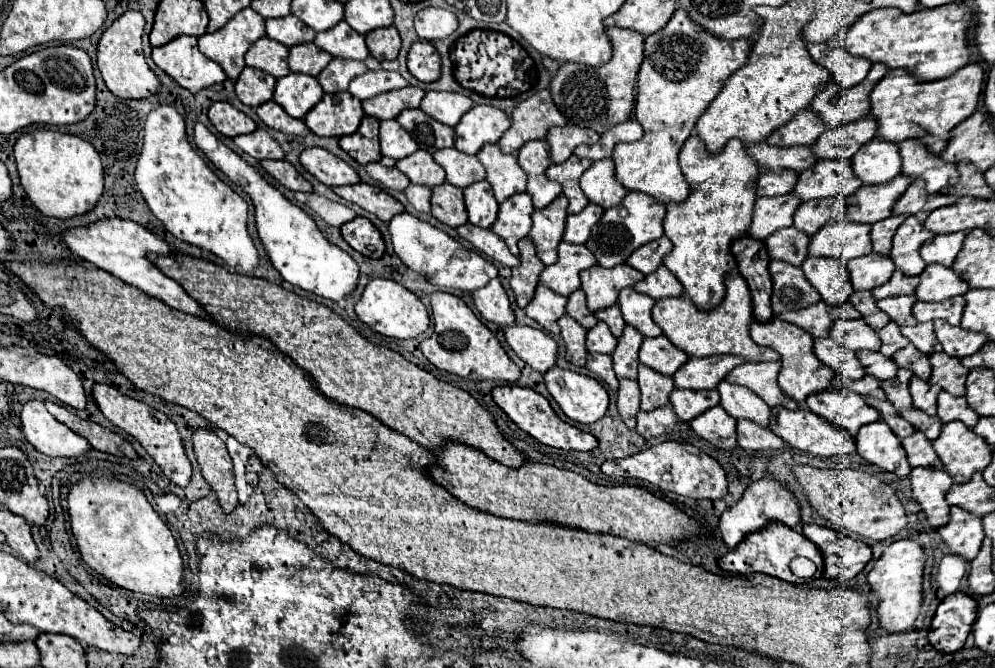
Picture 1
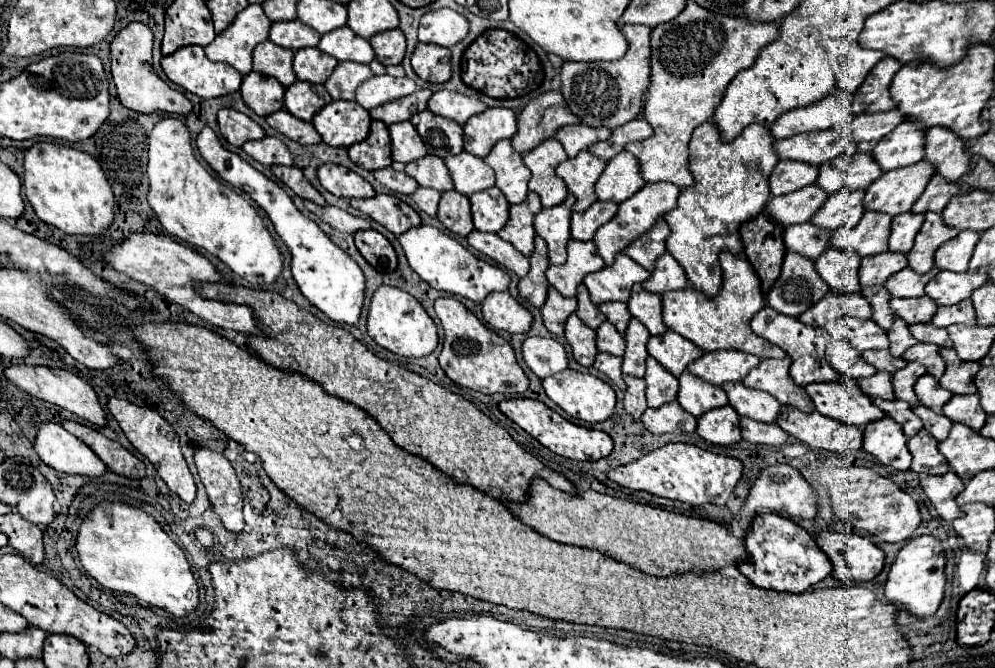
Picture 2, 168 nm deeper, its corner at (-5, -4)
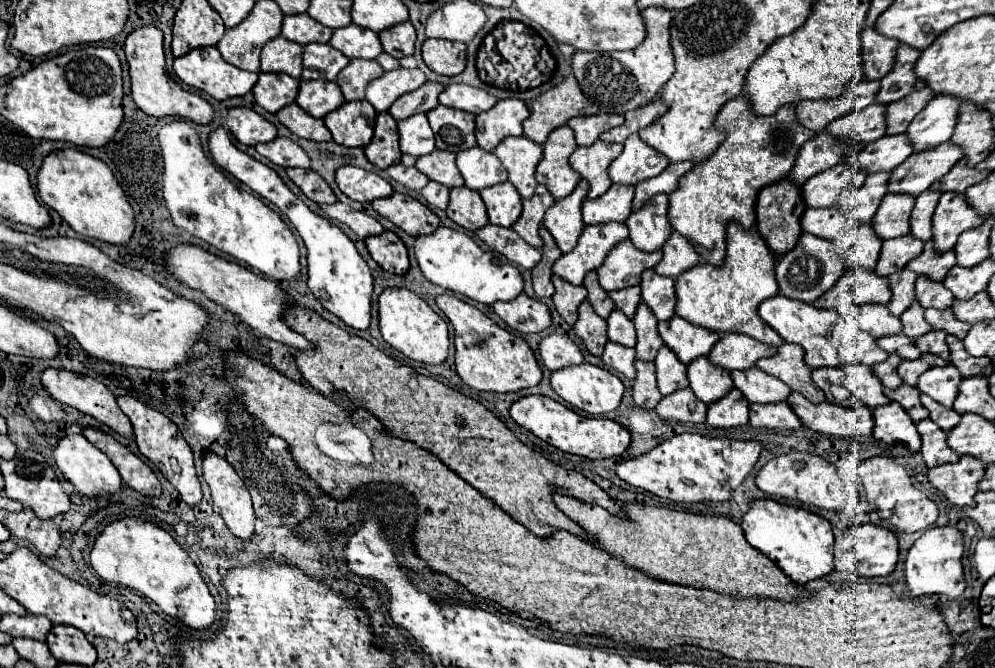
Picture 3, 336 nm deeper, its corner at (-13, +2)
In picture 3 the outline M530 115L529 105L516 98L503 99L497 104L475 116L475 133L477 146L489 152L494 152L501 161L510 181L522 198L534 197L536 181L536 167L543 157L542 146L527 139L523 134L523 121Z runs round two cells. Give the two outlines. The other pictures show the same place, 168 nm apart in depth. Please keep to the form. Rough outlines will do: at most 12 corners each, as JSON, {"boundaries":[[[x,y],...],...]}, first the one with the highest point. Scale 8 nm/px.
{"boundaries":[[[503,99],[475,116],[477,146],[489,152],[523,134],[529,105]],[[524,135],[494,149],[522,198],[534,197],[542,146]]]}

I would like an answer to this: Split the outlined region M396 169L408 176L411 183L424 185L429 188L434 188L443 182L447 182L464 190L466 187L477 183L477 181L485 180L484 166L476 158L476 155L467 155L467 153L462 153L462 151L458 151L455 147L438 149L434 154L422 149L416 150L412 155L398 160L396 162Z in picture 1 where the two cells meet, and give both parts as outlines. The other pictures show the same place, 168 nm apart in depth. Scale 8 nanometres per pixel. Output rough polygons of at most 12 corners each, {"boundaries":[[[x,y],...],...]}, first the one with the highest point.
{"boundaries":[[[438,149],[434,160],[446,182],[463,190],[485,180],[476,155]],[[422,149],[396,162],[411,183],[434,188],[444,169]]]}

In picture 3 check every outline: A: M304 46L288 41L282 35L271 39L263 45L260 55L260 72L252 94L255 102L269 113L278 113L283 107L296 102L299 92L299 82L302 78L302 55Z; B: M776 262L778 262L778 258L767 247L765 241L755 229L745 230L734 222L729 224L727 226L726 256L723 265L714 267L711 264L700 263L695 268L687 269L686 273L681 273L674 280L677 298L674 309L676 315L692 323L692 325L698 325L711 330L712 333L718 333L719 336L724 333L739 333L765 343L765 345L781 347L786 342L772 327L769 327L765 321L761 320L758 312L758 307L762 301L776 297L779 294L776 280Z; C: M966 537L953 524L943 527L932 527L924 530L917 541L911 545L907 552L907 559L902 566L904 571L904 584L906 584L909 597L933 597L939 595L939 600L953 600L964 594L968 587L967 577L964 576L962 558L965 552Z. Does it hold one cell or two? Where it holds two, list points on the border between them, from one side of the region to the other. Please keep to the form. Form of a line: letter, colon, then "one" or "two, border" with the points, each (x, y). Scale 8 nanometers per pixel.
A: two, border (260, 72), (284, 72), (299, 80)
B: one
C: one

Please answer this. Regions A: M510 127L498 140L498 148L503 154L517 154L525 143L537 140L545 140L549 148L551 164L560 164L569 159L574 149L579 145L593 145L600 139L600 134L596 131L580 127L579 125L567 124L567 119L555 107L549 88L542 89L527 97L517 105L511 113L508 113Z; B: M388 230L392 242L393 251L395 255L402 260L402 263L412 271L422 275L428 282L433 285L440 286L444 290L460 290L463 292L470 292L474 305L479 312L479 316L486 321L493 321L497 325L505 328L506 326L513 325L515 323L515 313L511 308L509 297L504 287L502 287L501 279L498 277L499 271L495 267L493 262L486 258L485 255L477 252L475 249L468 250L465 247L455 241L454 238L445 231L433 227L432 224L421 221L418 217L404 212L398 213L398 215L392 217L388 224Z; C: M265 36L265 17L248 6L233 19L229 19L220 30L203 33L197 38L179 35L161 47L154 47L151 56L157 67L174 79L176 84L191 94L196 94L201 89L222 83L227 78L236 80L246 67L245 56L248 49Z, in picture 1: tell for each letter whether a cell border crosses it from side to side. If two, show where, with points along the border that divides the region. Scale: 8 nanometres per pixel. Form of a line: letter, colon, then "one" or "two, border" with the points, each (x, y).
A: two, border (567, 124), (552, 126), (547, 131), (545, 139)
B: two, border (497, 276), (483, 285), (470, 292)
C: two, border (197, 38), (199, 50), (211, 58), (227, 77)

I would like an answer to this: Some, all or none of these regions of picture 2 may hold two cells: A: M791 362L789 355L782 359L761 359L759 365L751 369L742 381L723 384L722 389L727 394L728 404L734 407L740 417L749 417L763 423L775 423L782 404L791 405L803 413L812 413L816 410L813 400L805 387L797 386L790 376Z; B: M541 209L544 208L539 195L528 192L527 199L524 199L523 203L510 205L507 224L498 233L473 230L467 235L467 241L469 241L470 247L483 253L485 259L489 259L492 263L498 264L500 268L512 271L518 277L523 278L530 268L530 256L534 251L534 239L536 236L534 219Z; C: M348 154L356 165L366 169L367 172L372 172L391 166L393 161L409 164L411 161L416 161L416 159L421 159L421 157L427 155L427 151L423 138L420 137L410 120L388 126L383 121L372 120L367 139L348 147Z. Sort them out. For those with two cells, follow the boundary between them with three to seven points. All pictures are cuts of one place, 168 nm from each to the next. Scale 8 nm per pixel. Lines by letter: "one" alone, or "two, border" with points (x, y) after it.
A: two, border (742, 381), (747, 386), (765, 390), (781, 404)
B: two, border (497, 234), (513, 245), (529, 258)
C: two, border (388, 126), (391, 158), (393, 160)

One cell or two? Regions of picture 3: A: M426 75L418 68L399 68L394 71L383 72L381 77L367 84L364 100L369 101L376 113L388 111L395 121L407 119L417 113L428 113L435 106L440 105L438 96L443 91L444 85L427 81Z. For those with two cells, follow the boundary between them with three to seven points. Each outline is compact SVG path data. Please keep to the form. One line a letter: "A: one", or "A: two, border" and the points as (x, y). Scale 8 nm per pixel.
A: two, border (427, 81), (417, 88), (402, 94), (388, 110)

